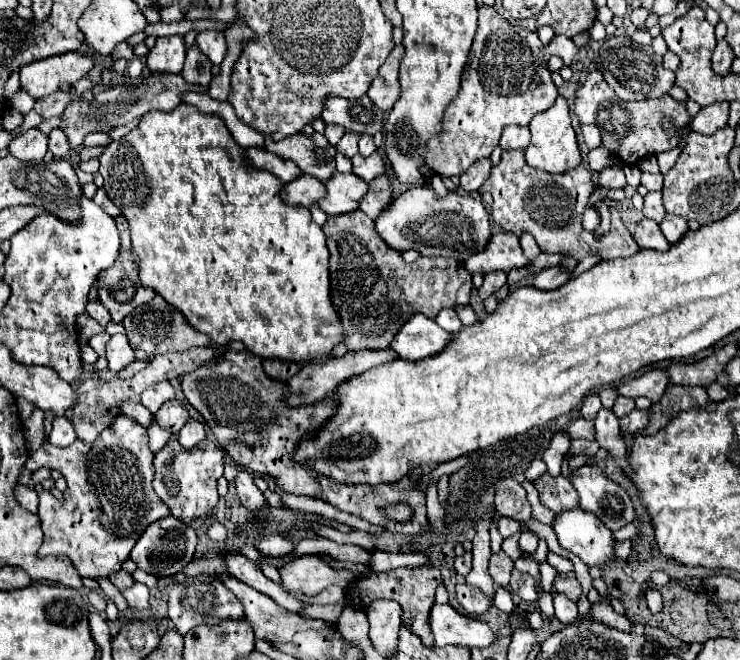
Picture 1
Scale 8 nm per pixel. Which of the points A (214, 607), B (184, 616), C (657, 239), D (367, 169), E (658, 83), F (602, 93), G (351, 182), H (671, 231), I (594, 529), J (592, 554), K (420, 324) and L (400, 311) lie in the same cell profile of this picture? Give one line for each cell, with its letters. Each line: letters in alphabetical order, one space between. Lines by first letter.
A B
C
D
E
F
G
H
I J
K
L

